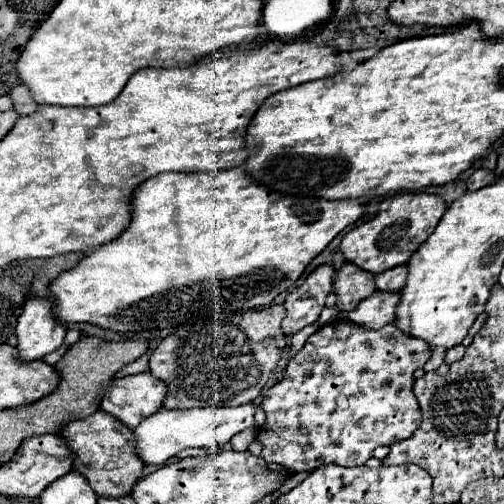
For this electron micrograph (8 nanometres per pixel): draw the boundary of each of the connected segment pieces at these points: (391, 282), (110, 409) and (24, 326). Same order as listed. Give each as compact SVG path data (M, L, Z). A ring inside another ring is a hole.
M398 265L394 269L388 269L380 275L376 275L376 289L388 291L388 293L398 293L404 287L404 281L406 281L406 265Z
M138 373L114 379L104 391L100 407L126 427L134 429L142 419L146 419L146 415L162 409L164 395L166 385L160 379L154 379L150 373ZM114 389L122 389L122 395L112 397Z
M42 297L26 301L18 319L18 351L24 361L36 361L56 351L64 343L66 327L54 317L52 303Z

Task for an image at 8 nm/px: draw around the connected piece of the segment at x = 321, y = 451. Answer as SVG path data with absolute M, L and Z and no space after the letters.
M342 319L320 327L308 337L304 349L288 361L286 377L264 393L262 407L266 411L266 423L256 435L262 445L262 457L268 463L286 467L290 473L310 471L330 463L342 467L364 465L376 447L406 439L414 433L418 421L422 421L412 385L414 371L424 367L428 357L430 347L422 339L402 335L394 323L378 331L366 331Z

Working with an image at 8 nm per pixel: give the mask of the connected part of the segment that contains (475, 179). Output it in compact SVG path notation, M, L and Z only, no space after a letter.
M476 169L472 173L472 177L468 179L468 191L478 191L482 187L488 187L496 181L494 177L494 171L488 171L488 169Z

